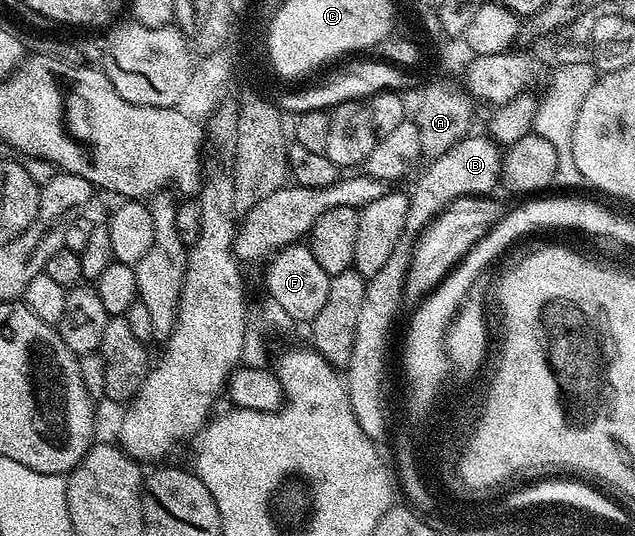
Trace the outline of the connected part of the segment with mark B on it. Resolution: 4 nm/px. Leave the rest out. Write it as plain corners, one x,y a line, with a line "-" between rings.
469,134
467,139
458,141
454,149
446,149
442,157
431,160
427,164
428,168
425,166
415,176
416,184
413,185
412,191
407,192
410,209
406,209
406,225
402,229
402,237
398,237
398,245
394,245
394,253
390,253
390,258
383,263
382,269
367,276
366,297
362,297
362,313
358,313
358,325
354,329
354,349
350,353
346,368
346,386
354,417
362,433
366,433
370,440
380,441
388,431
388,415
384,412
386,398
377,394
380,360
389,358
390,355
388,334
391,333
392,322
400,311
404,282
416,239
455,199
464,196
487,196
491,192
488,190
500,183
501,148
493,143
487,134
476,134

